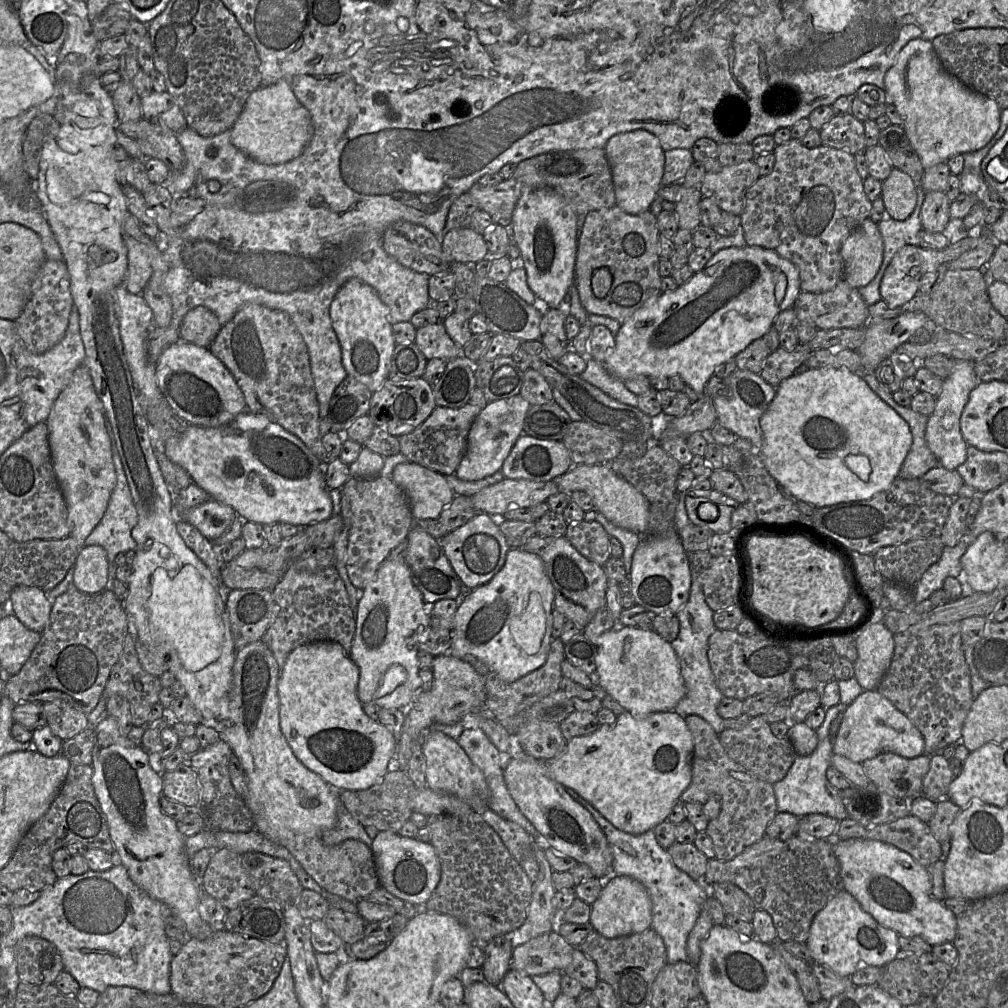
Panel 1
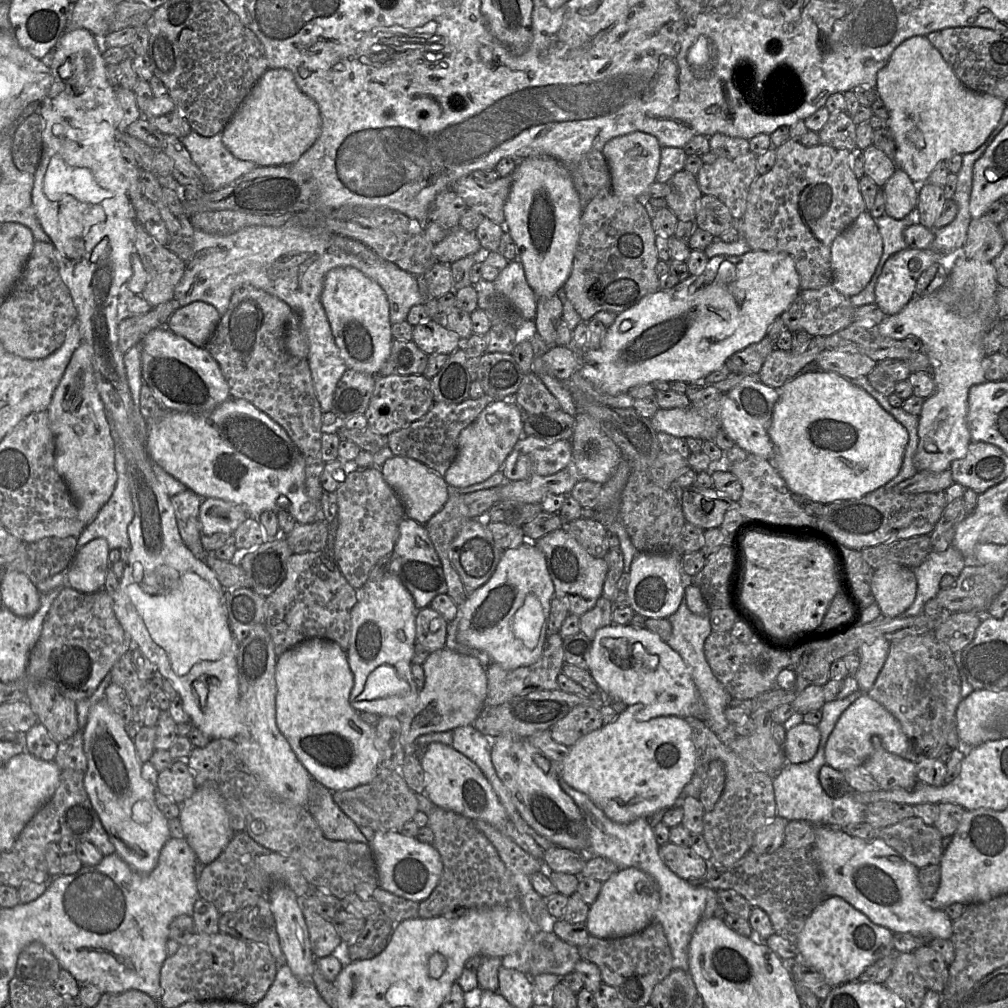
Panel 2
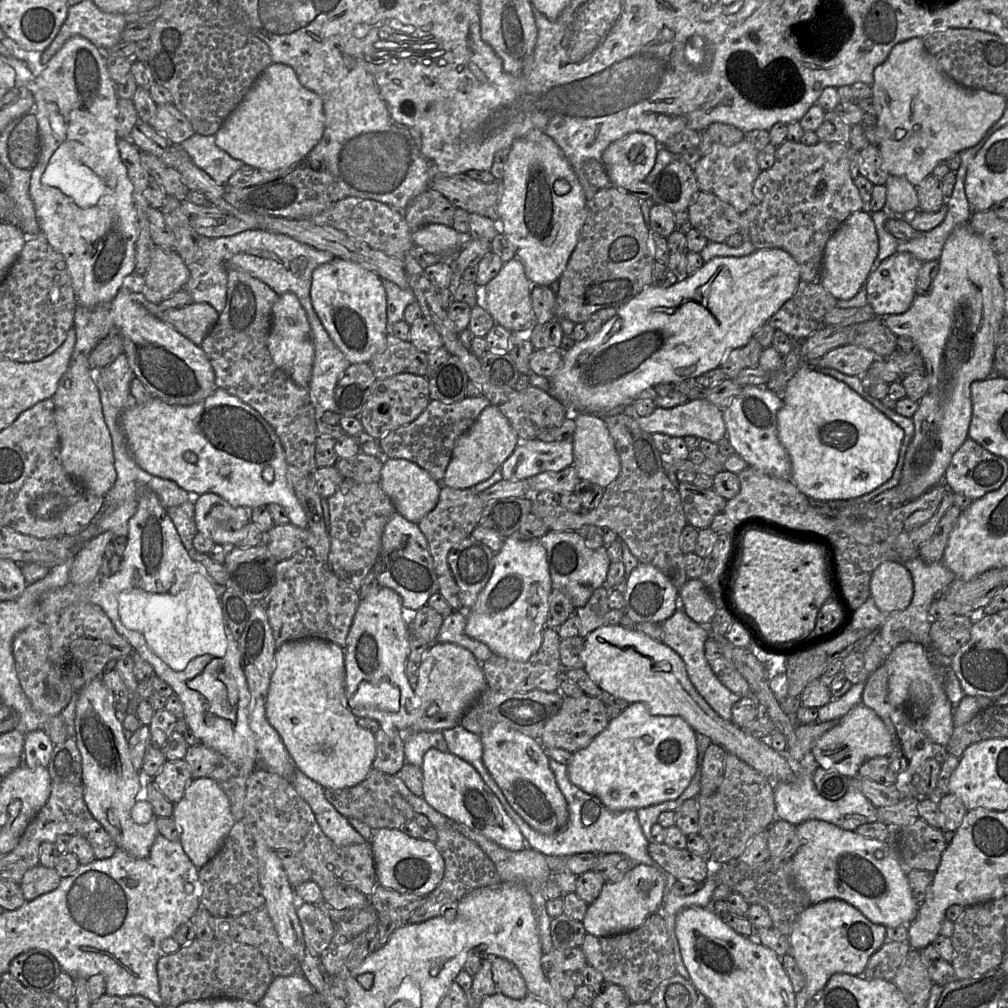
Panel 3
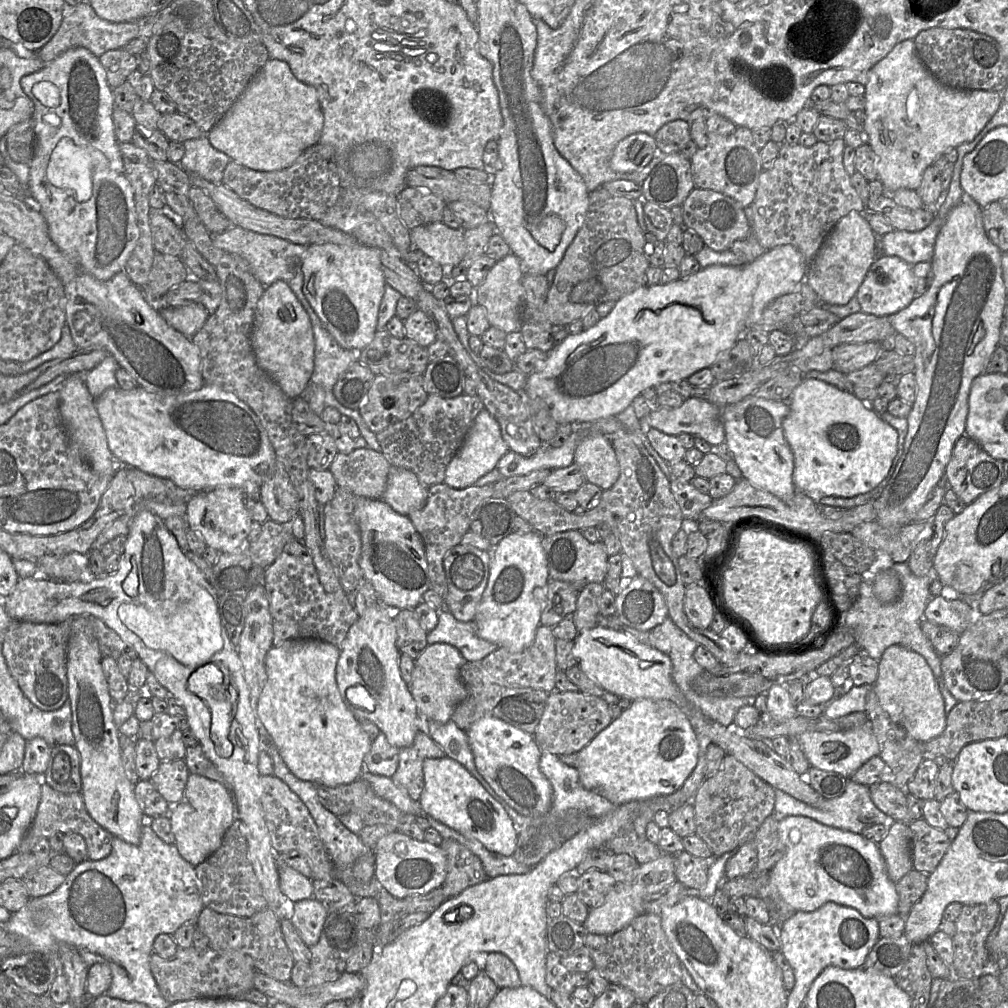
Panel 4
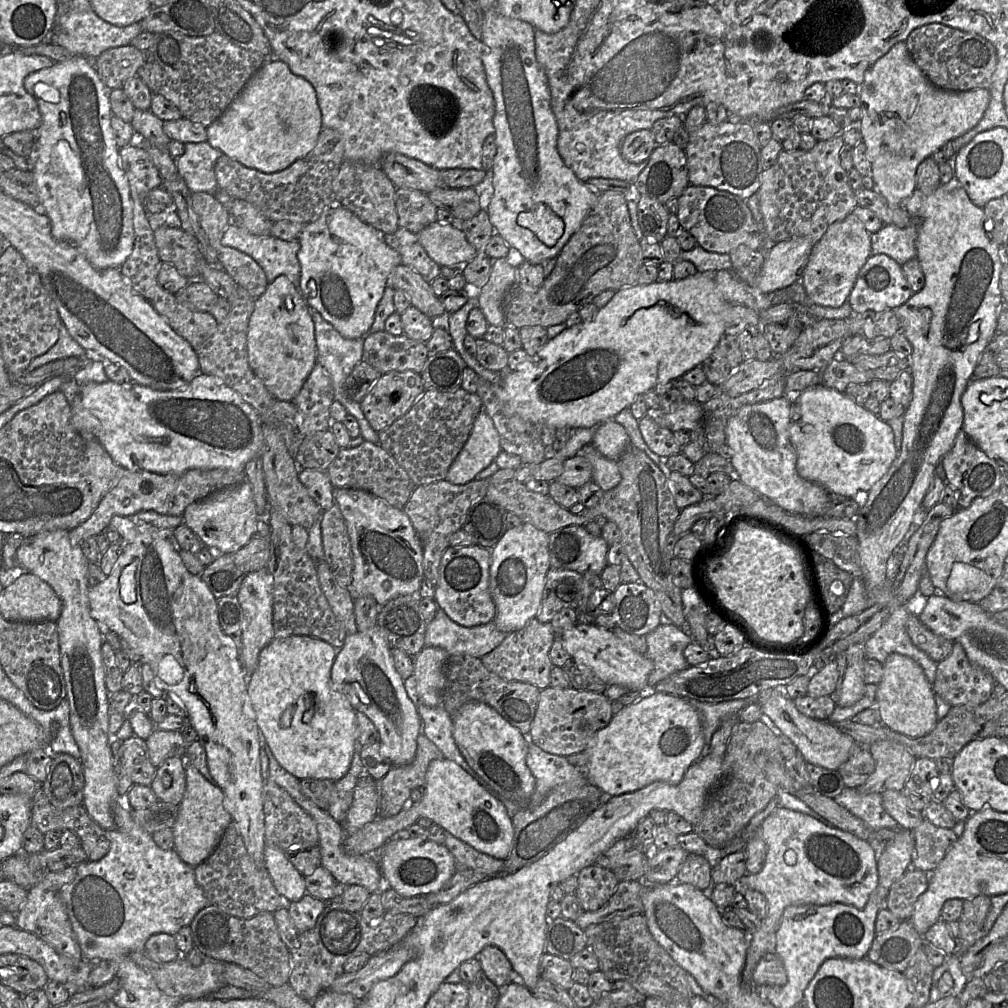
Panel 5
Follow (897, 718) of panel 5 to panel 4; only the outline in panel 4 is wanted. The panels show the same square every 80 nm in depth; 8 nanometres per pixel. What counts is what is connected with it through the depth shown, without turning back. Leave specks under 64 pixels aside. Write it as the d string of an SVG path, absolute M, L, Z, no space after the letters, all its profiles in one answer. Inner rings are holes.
M900 645L888 647L879 660L873 687L883 710L915 740L924 743L944 731L944 699L930 666L920 654Z

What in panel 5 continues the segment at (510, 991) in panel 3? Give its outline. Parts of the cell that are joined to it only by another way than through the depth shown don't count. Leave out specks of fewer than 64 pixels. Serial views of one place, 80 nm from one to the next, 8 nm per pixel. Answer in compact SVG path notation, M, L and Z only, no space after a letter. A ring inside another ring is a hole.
M486 946L477 955L481 970L499 988L511 983L512 965L505 953L496 946Z

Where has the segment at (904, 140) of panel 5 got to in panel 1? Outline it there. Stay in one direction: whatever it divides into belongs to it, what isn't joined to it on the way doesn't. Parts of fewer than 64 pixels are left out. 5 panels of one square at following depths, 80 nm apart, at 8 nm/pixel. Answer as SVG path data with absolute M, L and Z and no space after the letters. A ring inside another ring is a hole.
M913 39L899 52L893 66L884 77L884 90L903 120L904 130L925 171L955 155L977 151L986 146L1000 127L1002 109L997 102L963 84L947 72L930 40Z

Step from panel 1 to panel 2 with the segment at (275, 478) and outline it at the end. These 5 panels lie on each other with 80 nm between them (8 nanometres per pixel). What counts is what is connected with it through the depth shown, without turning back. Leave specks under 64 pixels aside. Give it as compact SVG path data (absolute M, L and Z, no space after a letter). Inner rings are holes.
M230 397L213 411L206 414L191 414L185 412L169 411L168 414L156 422L148 425L146 449L151 461L162 467L167 473L184 484L187 489L193 491L199 497L217 498L242 507L249 516L256 517L263 511L277 512L284 510L288 512L297 524L309 524L323 520L323 512L320 504L314 502L305 490L305 460L297 446L292 442L286 431L267 414L260 411L248 401Z

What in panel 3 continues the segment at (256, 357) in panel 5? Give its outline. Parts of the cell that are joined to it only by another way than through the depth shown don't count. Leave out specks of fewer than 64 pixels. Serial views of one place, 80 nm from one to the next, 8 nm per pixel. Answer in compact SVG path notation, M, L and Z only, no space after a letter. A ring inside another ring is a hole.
M292 292L279 295L272 307L272 324L267 346L277 367L287 373L298 386L309 386L314 360L313 334L306 311Z

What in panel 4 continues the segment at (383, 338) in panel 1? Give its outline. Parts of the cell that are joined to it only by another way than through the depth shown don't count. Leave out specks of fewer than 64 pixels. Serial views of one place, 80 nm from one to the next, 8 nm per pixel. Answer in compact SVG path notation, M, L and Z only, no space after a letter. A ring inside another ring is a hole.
M356 241L354 245L311 244L304 254L303 292L325 328L345 349L362 351L378 331L379 309L386 285L381 251Z

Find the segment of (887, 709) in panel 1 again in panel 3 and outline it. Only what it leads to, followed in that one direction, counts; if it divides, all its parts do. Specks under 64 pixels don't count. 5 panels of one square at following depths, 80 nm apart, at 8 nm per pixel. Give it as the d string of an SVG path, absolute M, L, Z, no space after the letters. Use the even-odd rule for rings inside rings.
M860 703L840 718L834 728L820 736L814 742L811 752L820 767L853 778L864 762L873 757L889 756L893 749L893 738L884 722L872 709Z

